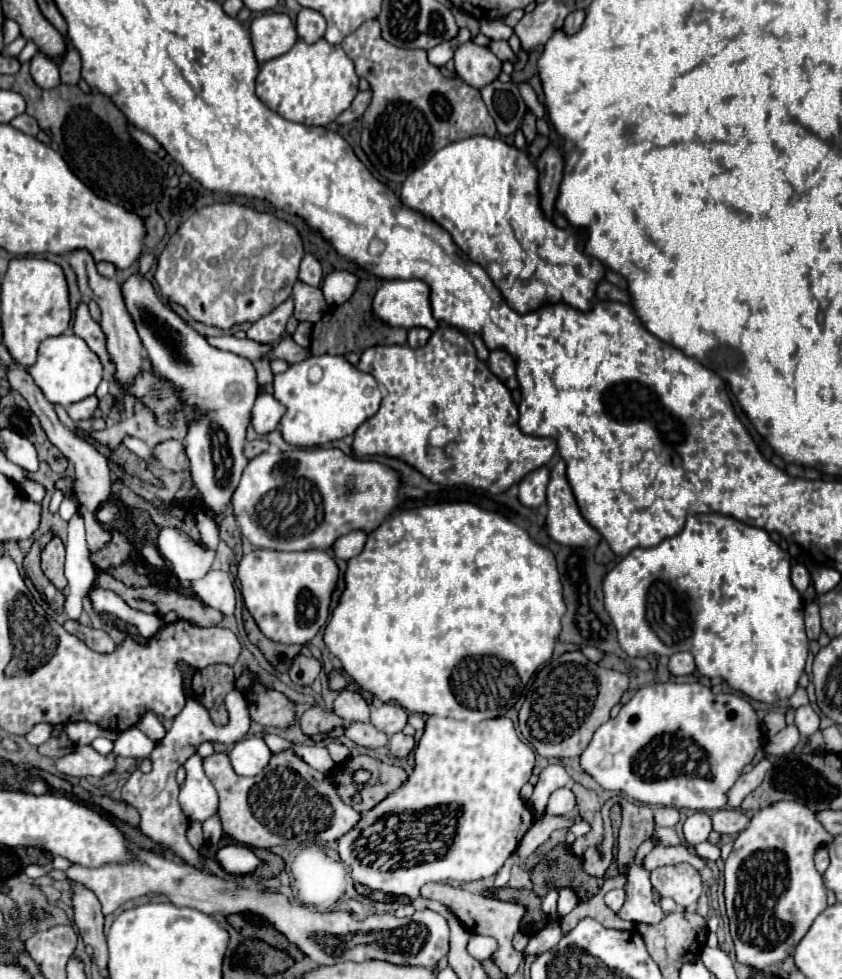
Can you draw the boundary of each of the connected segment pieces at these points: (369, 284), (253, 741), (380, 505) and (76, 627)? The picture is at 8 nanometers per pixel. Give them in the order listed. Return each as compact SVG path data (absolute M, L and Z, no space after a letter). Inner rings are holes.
M380 278L362 280L358 284L354 296L350 296L350 300L346 300L346 304L332 306L330 310L324 312L322 320L312 326L310 350L312 350L314 356L320 356L320 354L342 354L342 356L348 356L350 352L362 354L366 348L378 346L378 344L406 344L406 330L404 328L390 328L390 326L382 324L380 320L376 320L372 316L370 304L372 304L372 298L376 294L376 286L378 284L382 284ZM356 338L358 338L358 344L356 344Z
M252 736L236 742L234 750L230 752L232 766L240 776L256 776L270 762L270 756L272 752L266 746L264 738L260 736Z
M338 448L290 450L290 460L280 450L268 450L252 458L242 472L242 480L232 496L232 510L242 536L268 550L326 550L340 536L364 530L376 530L400 504L400 472L372 460L356 460Z
M66 620L62 626L64 626L70 634L74 634L74 636L78 636L82 642L86 642L86 646L92 648L94 652L106 654L106 652L114 652L114 648L116 648L116 644L112 642L112 638L110 638L106 632L102 632L102 630L82 626L80 622L74 622L74 620Z

